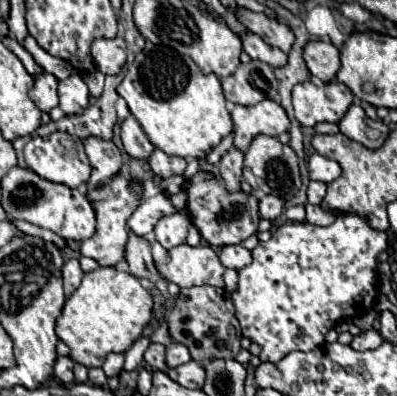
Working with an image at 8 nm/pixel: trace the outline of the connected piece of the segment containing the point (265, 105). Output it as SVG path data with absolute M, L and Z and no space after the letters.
M263 99L251 107L235 105L231 117L235 125L233 145L239 145L239 149L243 151L247 149L251 139L259 133L279 137L283 131L289 129L289 117L285 109L273 99Z

